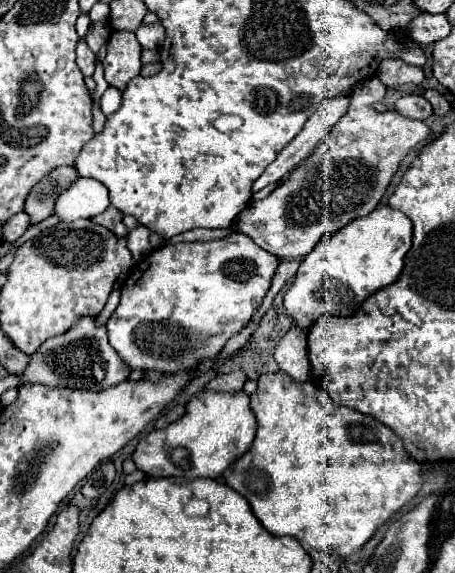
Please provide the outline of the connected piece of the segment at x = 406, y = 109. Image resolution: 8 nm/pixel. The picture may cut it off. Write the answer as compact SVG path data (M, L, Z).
M408 94L396 100L394 106L400 114L408 116L408 118L416 118L416 120L426 120L432 114L432 104L428 100L424 100L424 96L420 94Z

